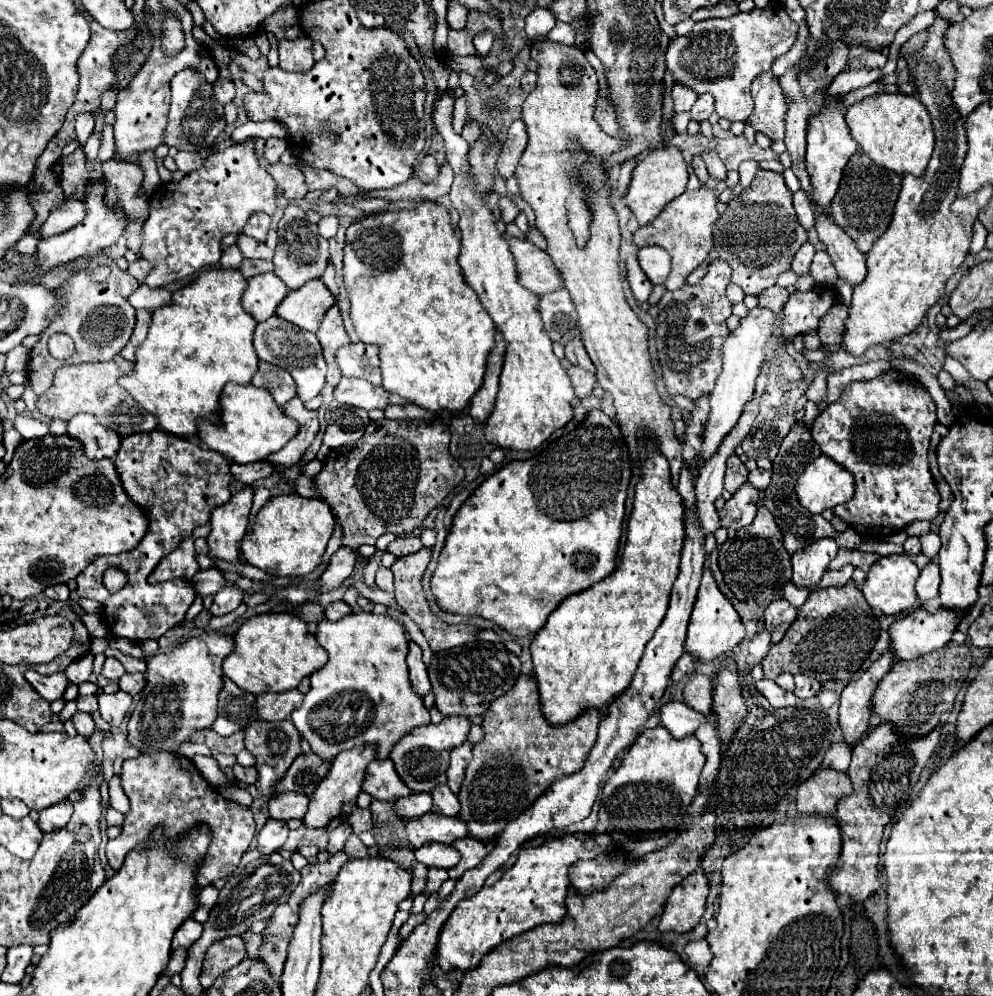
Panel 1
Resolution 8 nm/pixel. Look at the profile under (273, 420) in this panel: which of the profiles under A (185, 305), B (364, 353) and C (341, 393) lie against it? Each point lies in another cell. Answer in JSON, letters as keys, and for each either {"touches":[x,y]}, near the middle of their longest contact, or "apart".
{"A":{"touches":[218,404]},"B":"apart","C":"apart"}

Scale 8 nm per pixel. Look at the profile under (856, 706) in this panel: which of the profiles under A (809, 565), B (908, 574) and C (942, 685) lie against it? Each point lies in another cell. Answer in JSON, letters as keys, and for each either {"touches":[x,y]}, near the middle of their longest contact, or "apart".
{"A":"apart","B":"apart","C":{"touches":[878,684]}}

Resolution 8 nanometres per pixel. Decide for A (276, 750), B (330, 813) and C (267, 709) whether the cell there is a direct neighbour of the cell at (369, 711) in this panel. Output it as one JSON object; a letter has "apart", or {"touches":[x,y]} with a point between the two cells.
{"A":{"touches":[295,726]},"B":{"touches":[356,747]},"C":{"touches":[298,706]}}

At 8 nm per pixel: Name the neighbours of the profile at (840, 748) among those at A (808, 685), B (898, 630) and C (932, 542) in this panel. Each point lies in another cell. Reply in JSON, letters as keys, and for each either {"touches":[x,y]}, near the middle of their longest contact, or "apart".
{"A":"apart","B":"apart","C":"apart"}

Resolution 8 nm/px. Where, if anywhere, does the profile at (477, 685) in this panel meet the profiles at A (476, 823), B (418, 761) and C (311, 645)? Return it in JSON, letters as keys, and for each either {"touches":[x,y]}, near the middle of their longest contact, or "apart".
{"A":{"touches":[502,695]},"B":{"touches":[457,715]},"C":"apart"}

